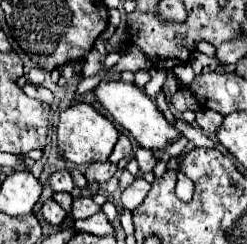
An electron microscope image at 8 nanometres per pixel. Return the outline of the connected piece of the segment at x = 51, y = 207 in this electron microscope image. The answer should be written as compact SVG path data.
M49 198L49 200L43 204L43 218L45 218L49 224L57 226L57 224L61 224L61 222L65 220L65 216L67 216L67 212L65 212L55 200Z

